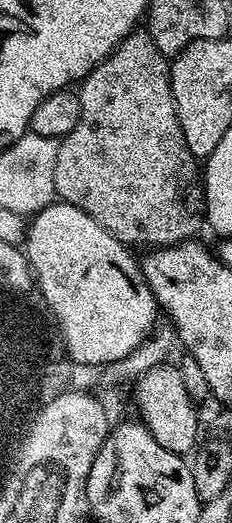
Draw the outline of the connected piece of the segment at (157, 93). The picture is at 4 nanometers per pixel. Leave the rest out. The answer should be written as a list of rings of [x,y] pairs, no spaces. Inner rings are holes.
[[[134,30],[106,59],[98,66],[94,66],[92,71],[79,81],[78,95],[80,98],[78,126],[74,126],[74,130],[70,130],[70,134],[62,137],[56,146],[58,158],[54,162],[54,186],[56,187],[57,197],[65,204],[78,206],[78,210],[90,214],[92,218],[98,218],[111,236],[117,236],[123,244],[129,246],[148,244],[144,246],[149,249],[170,248],[174,244],[182,244],[185,240],[193,239],[197,235],[196,231],[200,227],[203,229],[206,224],[202,176],[198,171],[197,157],[190,154],[190,150],[186,146],[186,138],[182,134],[182,126],[178,122],[178,110],[172,93],[169,61],[160,53],[158,46],[154,46],[154,42],[148,36],[147,31]]]

